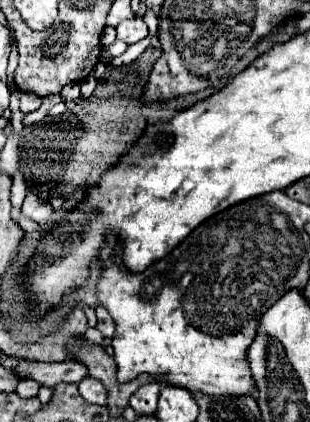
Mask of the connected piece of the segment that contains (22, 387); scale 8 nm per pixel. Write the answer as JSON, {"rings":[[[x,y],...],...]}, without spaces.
{"rings":[[[21,380],[17,385],[16,393],[21,398],[30,398],[37,396],[37,390],[39,390],[37,382],[33,382],[33,380]]]}

